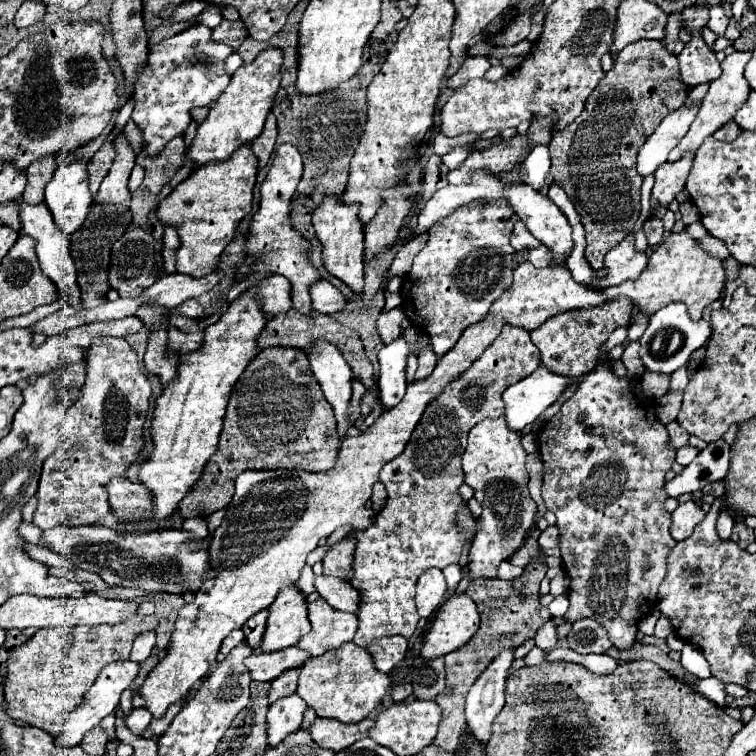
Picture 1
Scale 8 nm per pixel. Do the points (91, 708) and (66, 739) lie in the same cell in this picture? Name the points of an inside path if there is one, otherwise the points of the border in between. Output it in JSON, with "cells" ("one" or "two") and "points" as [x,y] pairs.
{"cells":"one","points":[[78,725]]}

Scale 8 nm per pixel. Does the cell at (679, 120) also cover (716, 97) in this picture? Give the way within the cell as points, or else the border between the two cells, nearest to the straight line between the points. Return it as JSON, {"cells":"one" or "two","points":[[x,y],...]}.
{"cells":"two","points":[[667,162],[670,151],[688,134],[690,125],[694,122],[702,106],[702,100]]}

